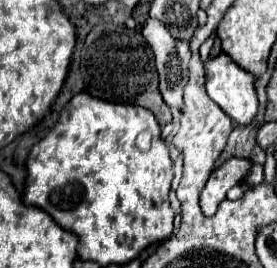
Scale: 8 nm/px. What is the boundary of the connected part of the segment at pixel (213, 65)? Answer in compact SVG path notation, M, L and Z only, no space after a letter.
M221 52L215 58L209 58L205 62L205 72L207 72L207 94L209 98L219 104L219 108L235 122L235 124L249 124L253 116L257 114L257 96L255 96L255 76L243 70L239 64L235 64L225 52Z

